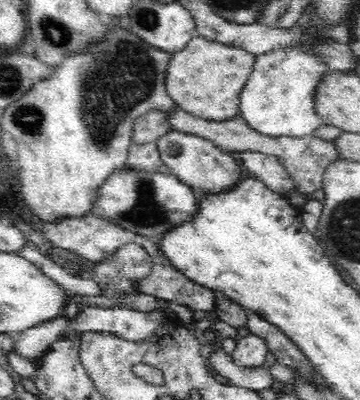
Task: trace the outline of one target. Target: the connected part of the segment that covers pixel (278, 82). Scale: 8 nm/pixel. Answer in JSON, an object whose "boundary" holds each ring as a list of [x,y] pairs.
{"boundary":[[[310,45],[287,47],[258,55],[246,86],[239,96],[239,116],[264,136],[308,136],[322,126],[316,112],[314,95],[322,76],[330,72],[326,63],[314,55]]]}

